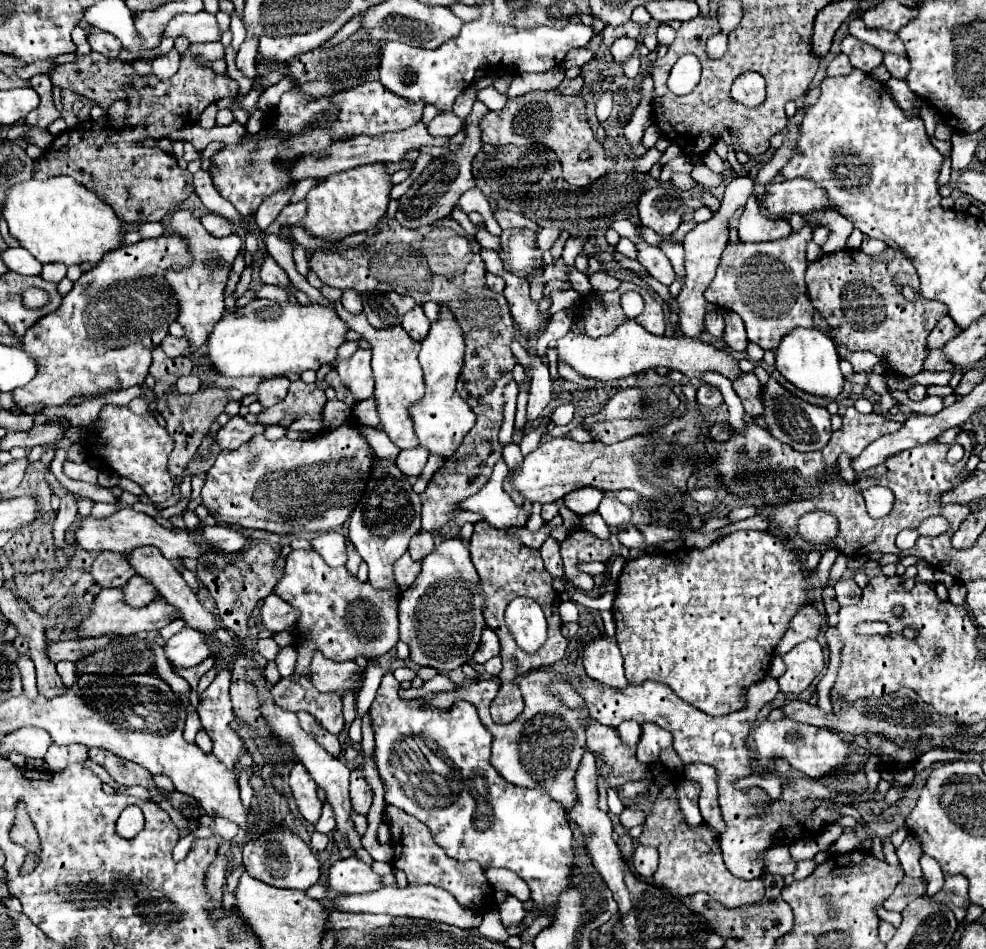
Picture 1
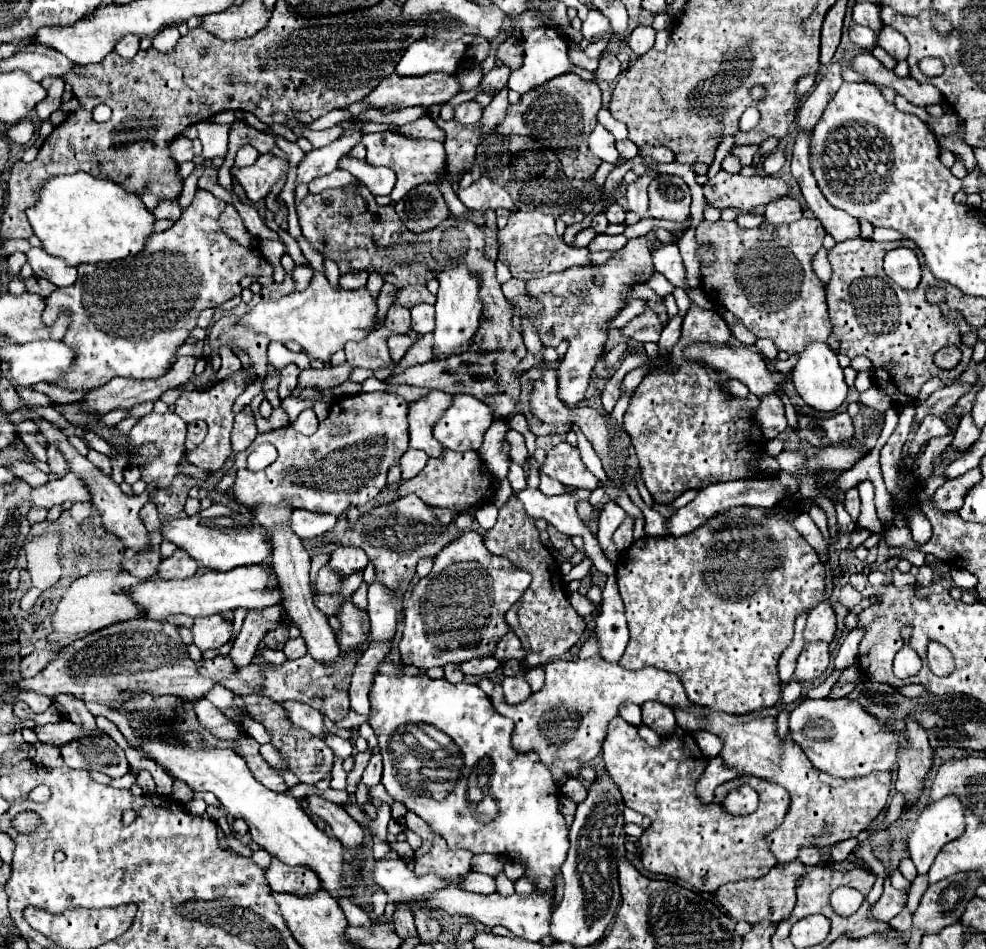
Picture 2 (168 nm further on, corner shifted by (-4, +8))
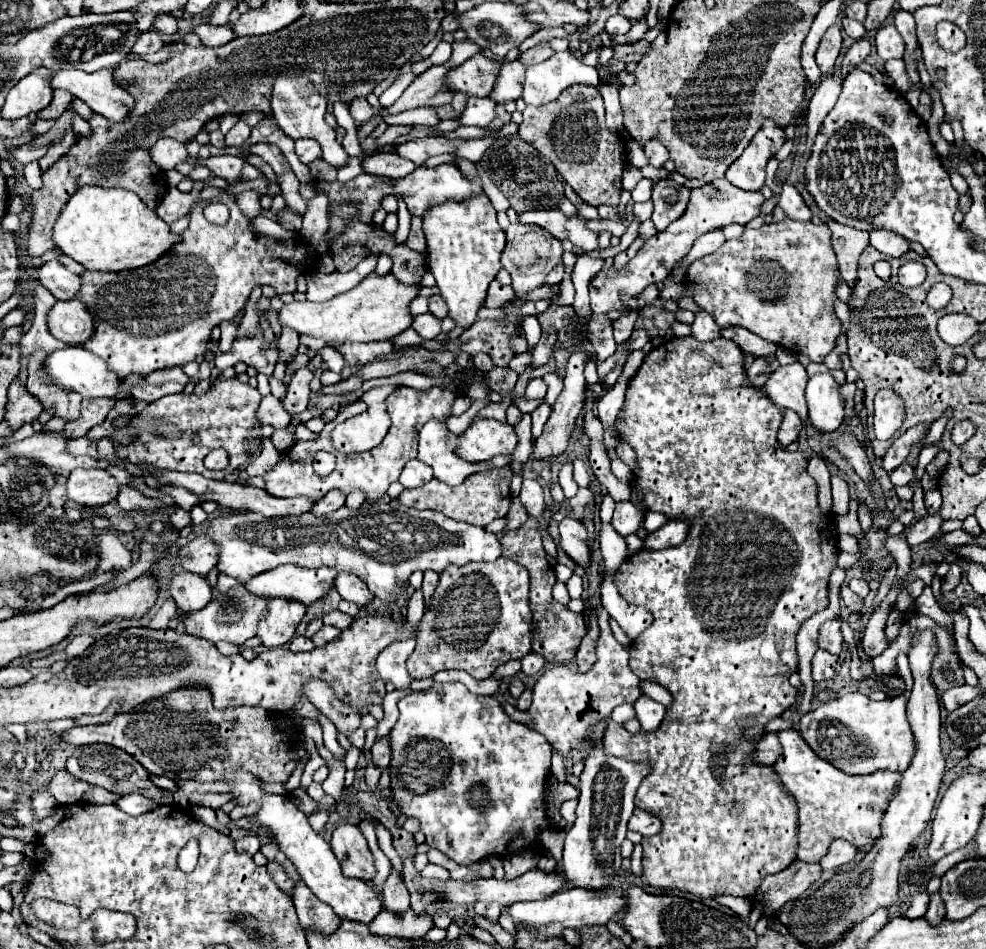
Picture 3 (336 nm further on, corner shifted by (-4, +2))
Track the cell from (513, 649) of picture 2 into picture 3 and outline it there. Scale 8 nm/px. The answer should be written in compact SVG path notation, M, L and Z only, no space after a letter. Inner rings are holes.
M528 652L526 656L522 656L520 662L522 662L522 672L524 674L538 674L544 668L544 664L546 664L544 658L536 656L534 652Z

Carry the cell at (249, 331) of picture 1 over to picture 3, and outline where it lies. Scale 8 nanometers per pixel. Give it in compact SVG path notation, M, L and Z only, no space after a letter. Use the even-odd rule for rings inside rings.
M368 274L356 288L330 298L326 302L292 302L282 306L278 320L282 328L292 328L300 336L322 338L326 346L336 348L344 342L378 342L392 340L412 324L408 314L410 300L418 294L418 286L400 284L392 274Z

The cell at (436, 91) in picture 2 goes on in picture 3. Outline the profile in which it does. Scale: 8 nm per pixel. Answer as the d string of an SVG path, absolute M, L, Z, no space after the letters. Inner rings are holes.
M482 52L466 60L464 64L452 68L444 82L454 88L454 92L462 92L468 98L470 96L486 96L492 90L492 80L496 78L498 66L494 66L494 60Z

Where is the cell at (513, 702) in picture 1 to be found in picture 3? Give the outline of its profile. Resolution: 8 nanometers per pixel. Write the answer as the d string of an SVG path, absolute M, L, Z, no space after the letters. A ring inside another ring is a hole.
M530 516L518 530L504 530L502 556L522 564L530 572L532 582L532 652L540 654L546 662L570 662L576 656L582 636L586 634L586 620L582 614L570 612L566 606L552 598L552 586L556 582L554 568L546 560L542 538L538 534L538 520Z

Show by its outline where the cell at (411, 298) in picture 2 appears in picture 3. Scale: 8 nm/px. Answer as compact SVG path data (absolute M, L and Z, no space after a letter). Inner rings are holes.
M434 294L434 296L428 298L428 308L430 308L430 312L432 312L436 318L444 318L444 316L448 314L448 312L446 312L448 308L446 308L442 296L438 296L438 294Z

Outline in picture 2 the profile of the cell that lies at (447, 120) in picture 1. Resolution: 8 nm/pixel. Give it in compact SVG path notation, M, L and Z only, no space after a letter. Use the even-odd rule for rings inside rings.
M464 102L460 106L456 106L456 116L454 120L456 122L462 122L462 124L476 124L480 122L482 118L482 106L478 102Z

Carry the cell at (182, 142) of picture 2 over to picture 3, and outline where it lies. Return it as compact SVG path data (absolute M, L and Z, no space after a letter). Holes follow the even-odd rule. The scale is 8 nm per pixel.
M160 138L150 148L150 156L162 170L172 170L188 158L188 150L186 150L184 142L178 142L172 138Z

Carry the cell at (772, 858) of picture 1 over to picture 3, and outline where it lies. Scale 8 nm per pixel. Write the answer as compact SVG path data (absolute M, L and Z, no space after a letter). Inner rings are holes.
M834 840L830 844L830 848L828 848L828 854L820 860L820 866L822 866L824 872L836 870L836 868L840 868L844 864L850 864L854 860L856 852L858 852L858 848L848 844L846 840Z

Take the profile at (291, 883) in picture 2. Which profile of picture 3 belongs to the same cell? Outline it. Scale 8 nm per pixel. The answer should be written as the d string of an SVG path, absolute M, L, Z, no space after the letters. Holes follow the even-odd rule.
M302 880L294 882L292 902L294 902L294 908L296 908L298 920L304 928L316 926L322 932L330 932L332 928L336 928L336 922L340 920L340 918L334 916L334 910L328 904L320 902Z

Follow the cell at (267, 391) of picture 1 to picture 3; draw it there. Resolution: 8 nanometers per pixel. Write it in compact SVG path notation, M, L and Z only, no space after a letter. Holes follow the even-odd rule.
M300 368L294 372L290 384L288 384L288 394L286 398L282 400L284 404L284 410L290 414L290 416L296 416L300 412L306 410L308 406L308 396L310 396L310 380L314 378L314 374L308 370L308 368Z

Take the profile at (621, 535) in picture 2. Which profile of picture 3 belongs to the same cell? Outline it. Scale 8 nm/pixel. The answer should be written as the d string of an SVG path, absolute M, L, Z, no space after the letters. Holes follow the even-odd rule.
M630 500L620 502L620 504L616 504L612 526L620 536L628 536L628 534L634 534L640 528L642 518L644 518L642 512Z

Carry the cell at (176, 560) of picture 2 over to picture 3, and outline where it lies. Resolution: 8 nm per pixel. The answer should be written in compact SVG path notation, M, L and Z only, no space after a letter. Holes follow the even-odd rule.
M204 536L180 546L178 562L186 572L206 576L216 566L216 544L204 540Z

